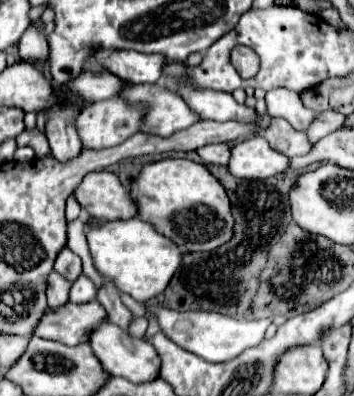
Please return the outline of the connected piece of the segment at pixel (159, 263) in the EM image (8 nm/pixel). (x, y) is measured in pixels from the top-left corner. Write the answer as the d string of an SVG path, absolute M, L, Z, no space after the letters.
M132 217L128 221L104 223L96 229L90 229L86 233L86 239L96 269L102 275L112 277L122 293L128 293L140 303L146 303L164 293L184 259L182 249L174 241L168 241L168 237L156 233L152 225L138 217Z

